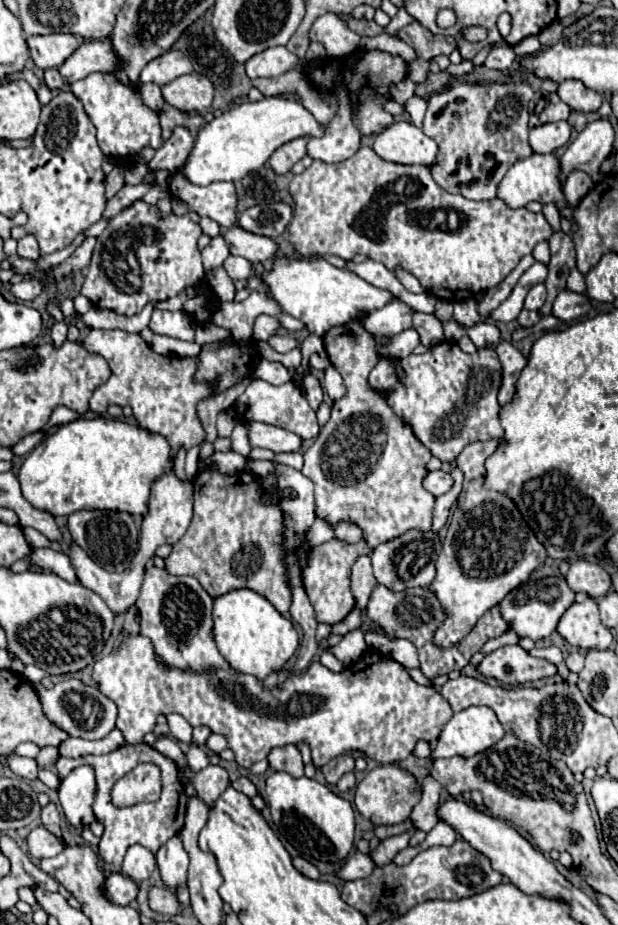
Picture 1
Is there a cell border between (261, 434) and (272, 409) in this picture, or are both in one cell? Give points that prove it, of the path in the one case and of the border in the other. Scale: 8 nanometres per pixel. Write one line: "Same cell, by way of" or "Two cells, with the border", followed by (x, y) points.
Two cells, with the border (247, 422), (259, 421), (268, 425), (274, 425), (274, 427), (281, 427), (296, 433), (303, 440)

